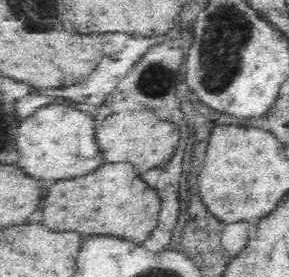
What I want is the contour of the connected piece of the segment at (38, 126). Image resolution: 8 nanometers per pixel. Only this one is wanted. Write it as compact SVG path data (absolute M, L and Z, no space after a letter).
M48 105L26 117L18 127L18 167L30 177L38 179L72 179L92 173L104 163L96 147L96 123L94 117L72 109L68 105Z

